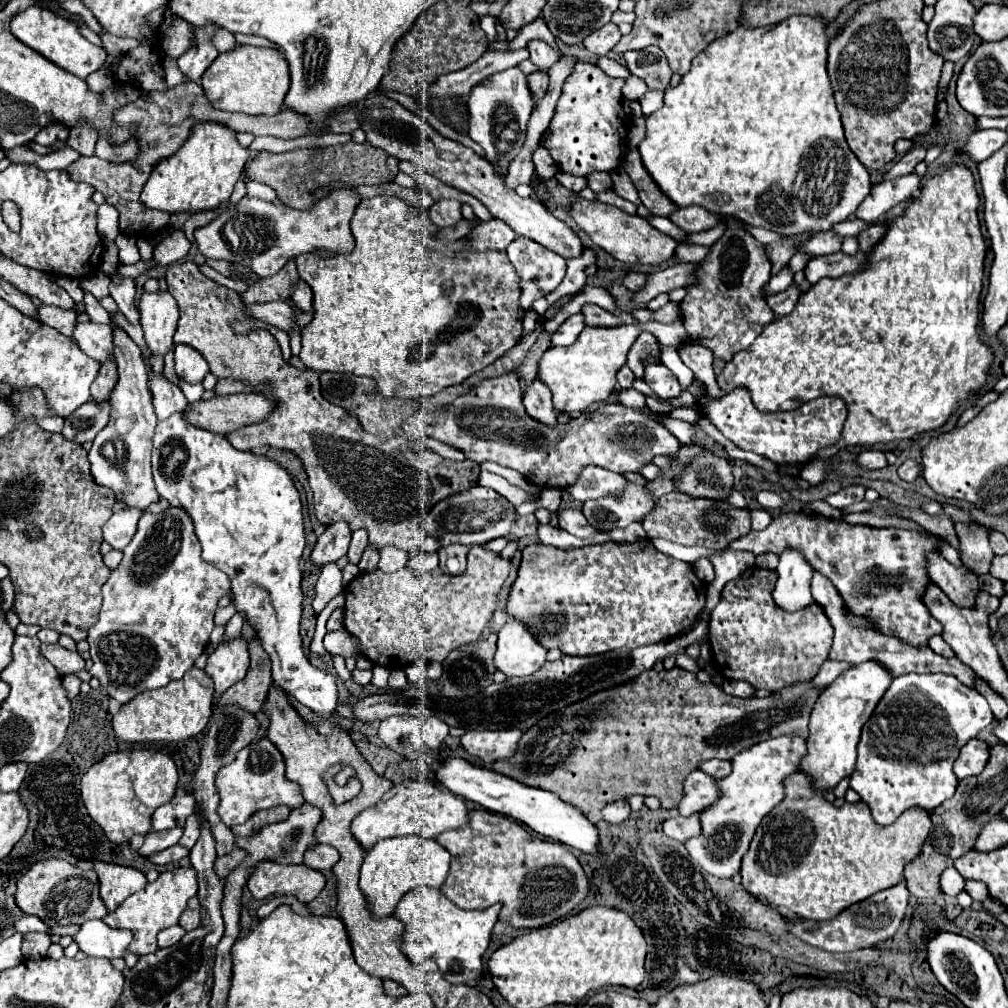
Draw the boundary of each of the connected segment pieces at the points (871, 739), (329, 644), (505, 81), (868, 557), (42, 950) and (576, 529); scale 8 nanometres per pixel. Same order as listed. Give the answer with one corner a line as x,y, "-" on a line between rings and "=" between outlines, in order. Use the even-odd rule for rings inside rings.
915,673
895,677
891,687
875,707
871,719
863,725
859,757
855,771
849,777
849,787
859,793
863,803
869,805
875,823
879,823
881,827
895,823
897,817
911,807
931,811
955,793
957,777
953,773
953,763
959,757
961,747
969,739
973,739
983,727
987,727
993,719
995,715
987,699
975,689
963,685
957,677
931,677
=
327,631
323,637
323,645
331,655
343,655
343,657
361,657
361,651
355,645
355,639
347,631
=
517,65
511,69
505,69
503,73
493,73
489,79
479,81
479,85
471,89
471,95
467,99
469,137
485,149
489,163
499,163
501,169
497,173
503,175
509,167
509,161
521,151
523,141
525,141
527,121
533,107
535,103
531,101
527,77
-
499,107
505,107
505,113
499,115
497,113
=
789,511
775,515
773,523
765,531
751,531
735,539
729,549
749,551
753,555
781,555
785,549
799,549
815,571
831,579
851,613
867,617
875,629
895,635
907,645
927,647
929,637
941,635
943,627
935,617
931,617
931,613
927,613
927,607
919,597
923,595
923,589
927,589
929,581
927,553
939,553
941,543
945,543
945,539
927,531
851,525
823,515
=
27,933
23,935
21,953
25,959
41,959
47,955
49,945
51,945
49,933
=
571,507
559,509
559,511
557,511
557,517
559,517
561,529
565,529
567,533
571,533
571,535
575,535
575,537
585,539
585,537
595,535
595,529
587,523
587,519
583,517
583,513
581,513
579,509
571,509

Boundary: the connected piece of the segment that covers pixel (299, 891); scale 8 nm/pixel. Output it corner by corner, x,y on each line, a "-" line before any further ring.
259,863
249,875
247,887
255,899
265,899
273,893
295,895
301,903
311,903
325,887
325,875
305,865

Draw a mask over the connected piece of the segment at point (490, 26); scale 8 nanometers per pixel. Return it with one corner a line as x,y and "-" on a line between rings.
487,13
487,15
481,17
481,29
487,33
487,41
489,44
494,43
497,36
495,20
496,18
491,13

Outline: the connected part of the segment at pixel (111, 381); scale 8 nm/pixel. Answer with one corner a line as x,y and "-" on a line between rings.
113,359
113,361
107,361
105,365
101,365
99,375
93,381
93,385
91,385
91,397
93,397
93,401
97,405
103,403
103,401
107,401
111,397
115,385
117,385
117,365
115,365
115,359

